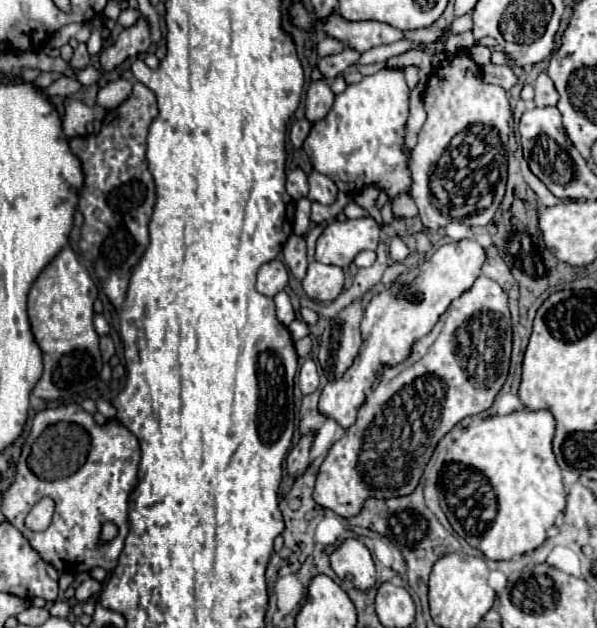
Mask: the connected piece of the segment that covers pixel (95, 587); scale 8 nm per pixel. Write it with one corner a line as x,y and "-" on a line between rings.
89,578
89,580
85,580
85,582
75,590
75,598
77,598
79,602
87,602
89,598
97,596
101,590
103,590
103,582
97,582
95,578

